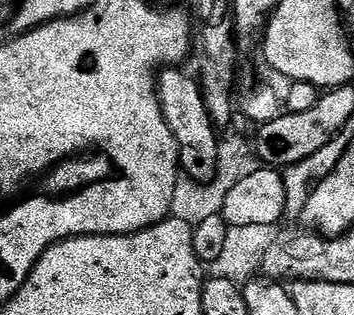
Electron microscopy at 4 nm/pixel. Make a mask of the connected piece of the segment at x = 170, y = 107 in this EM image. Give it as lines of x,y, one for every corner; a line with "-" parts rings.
166,67
157,74
158,102
162,105
162,117
168,123
172,135
178,141
178,164
181,172
196,182
209,182
216,175
217,151
220,140
219,126
215,125
204,103
202,86
182,70
182,67

